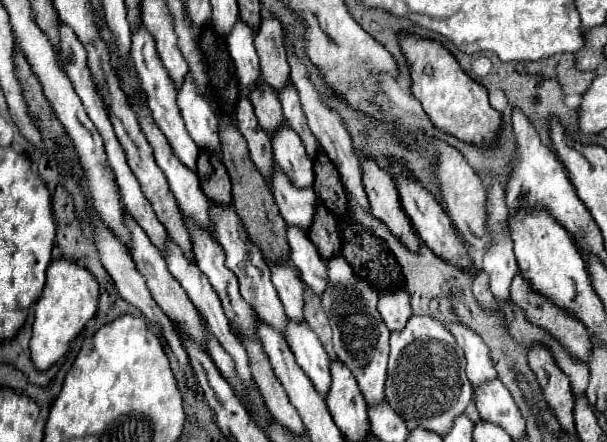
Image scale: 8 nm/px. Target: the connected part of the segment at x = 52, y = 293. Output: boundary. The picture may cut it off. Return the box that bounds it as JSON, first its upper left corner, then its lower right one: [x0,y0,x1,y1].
[31,258,99,372]

